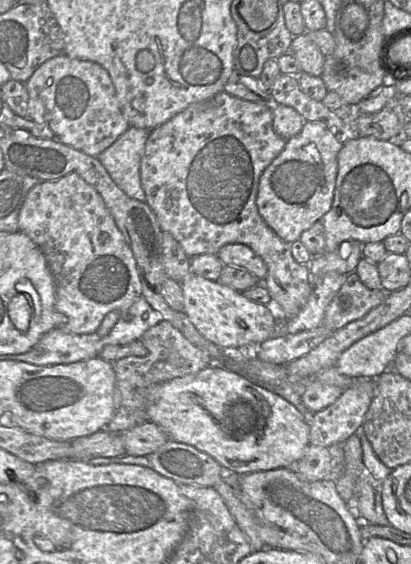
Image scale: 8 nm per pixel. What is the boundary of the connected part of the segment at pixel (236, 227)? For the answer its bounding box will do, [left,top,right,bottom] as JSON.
[140,91,312,321]

